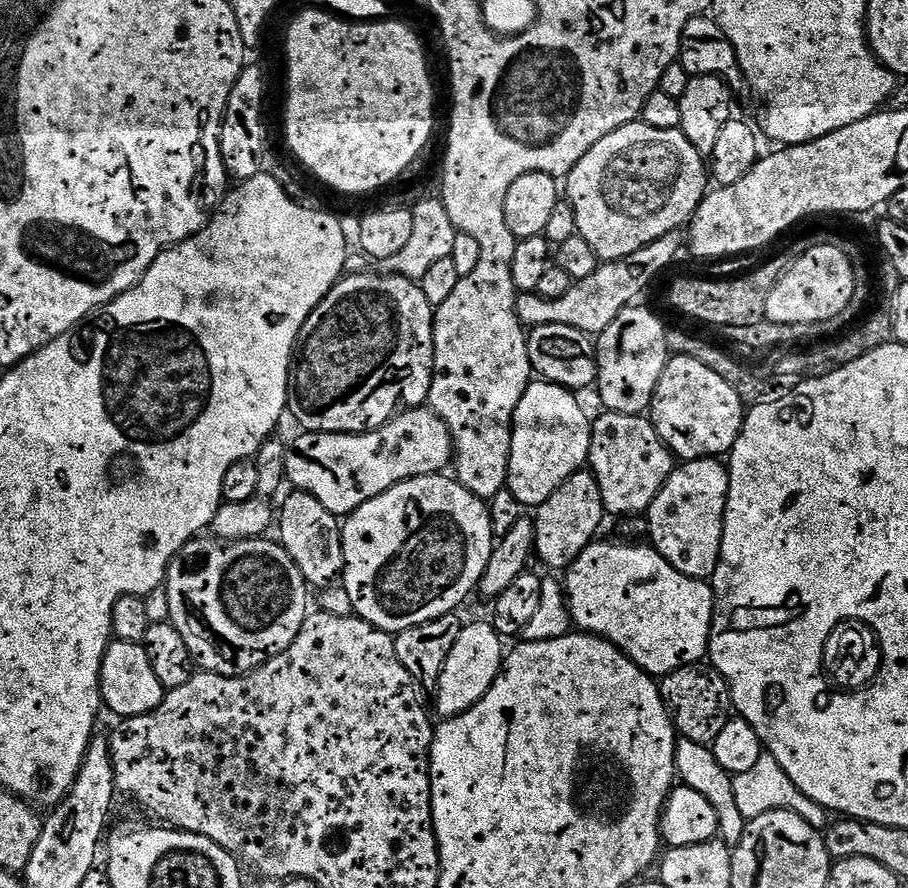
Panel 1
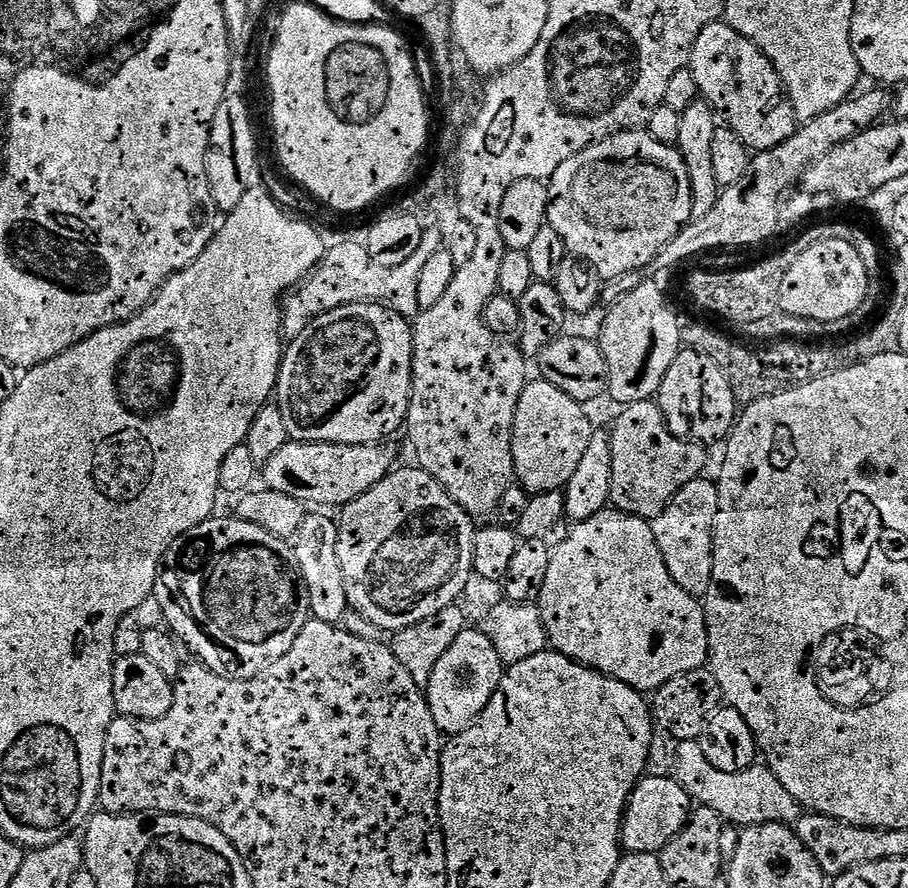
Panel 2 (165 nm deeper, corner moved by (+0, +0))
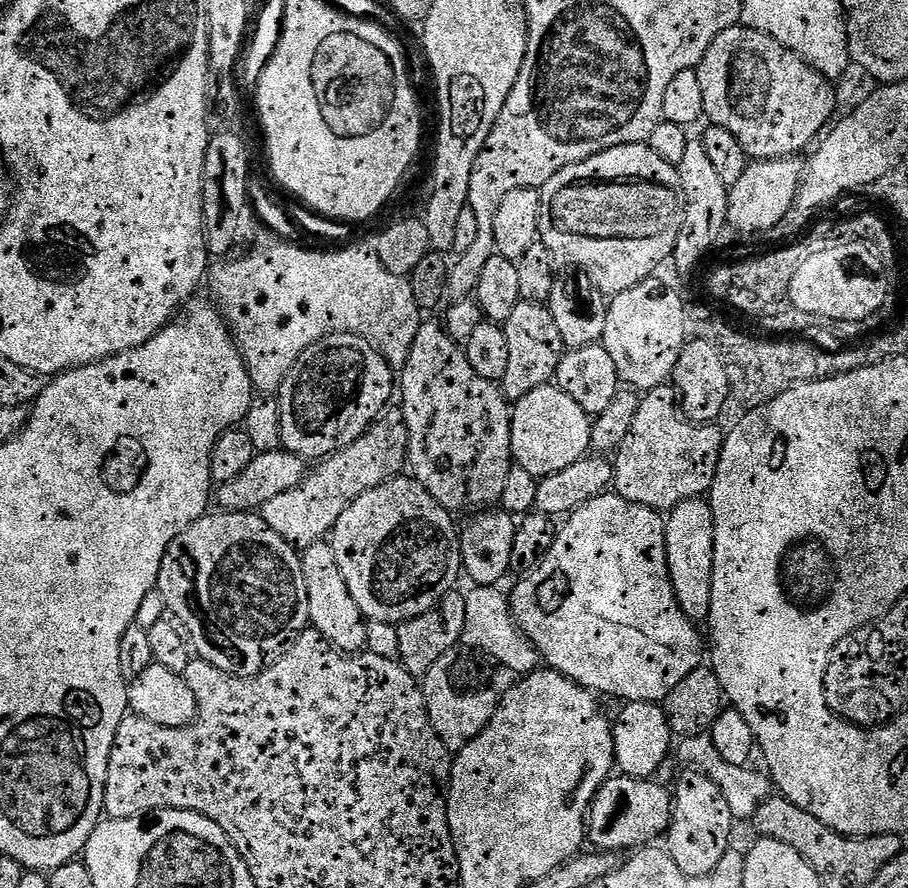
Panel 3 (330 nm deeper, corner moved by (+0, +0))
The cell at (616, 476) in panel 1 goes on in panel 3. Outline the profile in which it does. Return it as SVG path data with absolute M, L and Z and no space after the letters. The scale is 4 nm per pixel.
M671 383L645 391L630 434L626 434L626 442L614 453L615 495L667 514L682 502L711 493L725 437L716 427L715 423L693 424L685 418Z

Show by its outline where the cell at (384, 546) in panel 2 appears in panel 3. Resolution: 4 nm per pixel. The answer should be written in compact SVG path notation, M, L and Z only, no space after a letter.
M397 478L379 484L374 490L362 494L344 511L342 518L332 527L330 543L338 570L346 578L350 598L358 602L364 619L401 625L428 612L457 587L456 579L462 576L460 535L453 513L447 512L415 479Z

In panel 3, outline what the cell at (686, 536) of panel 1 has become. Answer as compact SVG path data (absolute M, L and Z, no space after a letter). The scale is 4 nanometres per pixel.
M707 499L687 500L674 506L664 521L668 569L682 614L693 622L707 621L712 613L712 579L714 578L714 514Z

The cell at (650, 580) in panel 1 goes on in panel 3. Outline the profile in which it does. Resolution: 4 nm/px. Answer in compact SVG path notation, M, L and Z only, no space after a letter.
M615 494L595 496L586 501L581 508L576 509L559 525L554 546L550 546L550 554L540 563L533 572L527 573L516 584L516 589L510 592L510 603L512 605L512 616L516 624L528 635L538 651L541 661L553 672L560 672L570 677L575 684L582 685L590 692L604 696L617 696L620 702L637 700L638 702L657 703L686 678L695 668L701 667L703 658L706 656L706 644L700 641L696 633L697 625L682 614L682 606L678 606L678 598L674 594L674 586L668 569L668 555L666 554L666 534L664 533L665 517L661 513L646 506L638 506L634 502L626 502L626 498Z

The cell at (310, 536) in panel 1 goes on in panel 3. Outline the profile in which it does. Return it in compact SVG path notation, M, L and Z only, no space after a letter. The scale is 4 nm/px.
M327 539L314 542L303 549L302 578L306 578L306 602L308 603L308 619L311 627L324 635L339 652L359 654L365 651L366 626L362 610L358 610L358 602L350 598L350 590L346 586L346 578L342 578L342 570L338 570L338 561L334 559L334 550Z

